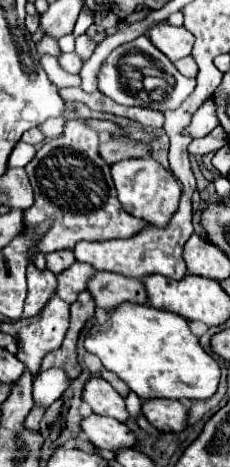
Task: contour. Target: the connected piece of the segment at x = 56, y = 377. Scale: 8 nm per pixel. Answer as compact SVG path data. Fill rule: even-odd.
M52 367L48 371L42 371L36 377L34 405L36 407L48 407L48 405L52 405L66 391L68 383L70 383L68 377L58 367Z

